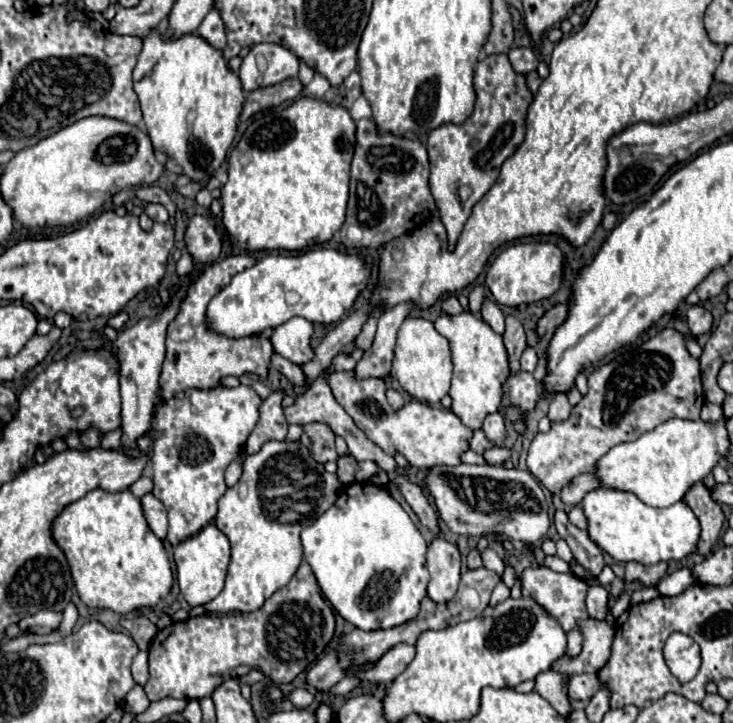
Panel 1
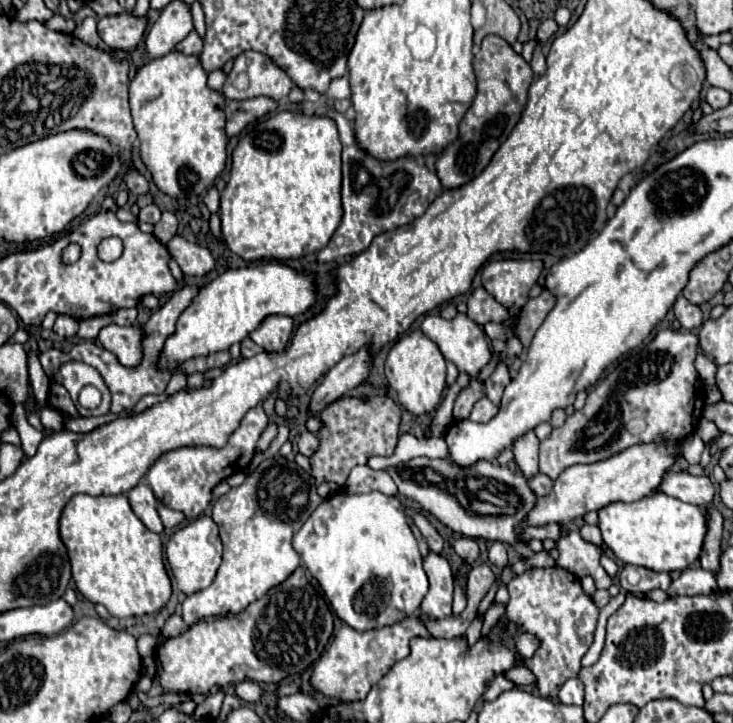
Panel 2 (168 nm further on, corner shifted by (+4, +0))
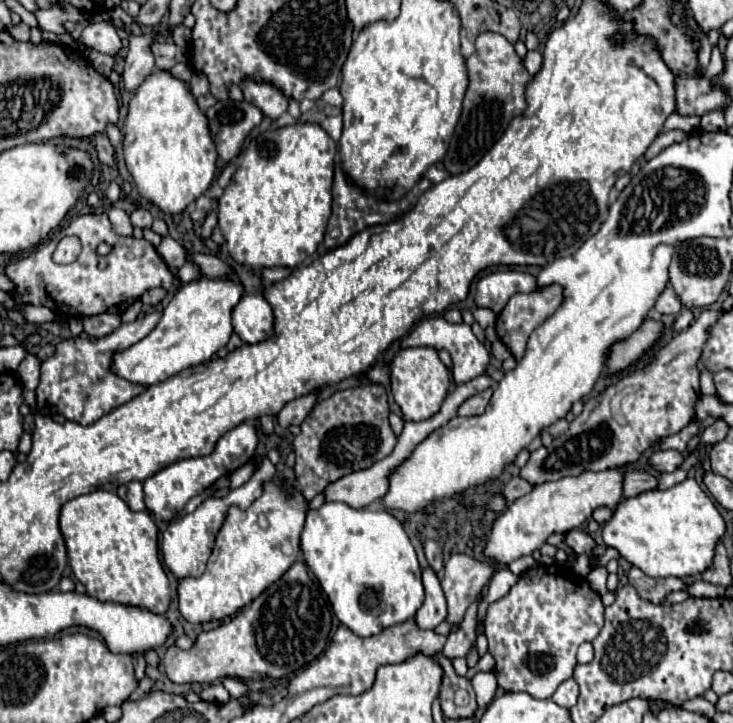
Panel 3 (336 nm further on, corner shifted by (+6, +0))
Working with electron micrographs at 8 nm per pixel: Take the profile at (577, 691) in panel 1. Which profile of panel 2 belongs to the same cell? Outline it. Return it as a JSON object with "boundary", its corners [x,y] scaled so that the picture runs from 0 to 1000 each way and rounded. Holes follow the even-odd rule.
{"boundary":[[[789,936],[775,939],[761,959],[761,967],[772,975],[794,975],[797,972],[797,945]]]}

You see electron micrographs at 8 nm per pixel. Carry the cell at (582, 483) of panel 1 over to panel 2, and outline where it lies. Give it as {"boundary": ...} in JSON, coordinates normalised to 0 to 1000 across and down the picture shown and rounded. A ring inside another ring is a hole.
{"boundary":[[[734,654],[731,660],[720,663],[720,671],[726,671],[726,679],[729,679],[734,687],[739,687],[739,685],[750,685],[750,682],[753,682],[756,665],[753,665],[748,657]]]}

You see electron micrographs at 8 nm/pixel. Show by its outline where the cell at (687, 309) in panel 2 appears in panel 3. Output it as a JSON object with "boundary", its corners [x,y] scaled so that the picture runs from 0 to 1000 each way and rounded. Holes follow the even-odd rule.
{"boundary":[[[909,394],[909,400],[900,405],[900,411],[895,414],[892,427],[898,433],[917,433],[917,436],[925,436],[928,433],[930,419],[925,416],[925,408],[920,405],[920,400],[914,400],[914,394]]]}

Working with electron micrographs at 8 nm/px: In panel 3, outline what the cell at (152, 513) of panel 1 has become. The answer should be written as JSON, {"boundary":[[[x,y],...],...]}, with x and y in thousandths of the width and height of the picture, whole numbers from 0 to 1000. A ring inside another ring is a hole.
{"boundary":[[[177,665],[172,671],[161,674],[161,687],[180,704],[180,707],[196,707],[196,682],[194,682],[194,668],[191,665]]]}

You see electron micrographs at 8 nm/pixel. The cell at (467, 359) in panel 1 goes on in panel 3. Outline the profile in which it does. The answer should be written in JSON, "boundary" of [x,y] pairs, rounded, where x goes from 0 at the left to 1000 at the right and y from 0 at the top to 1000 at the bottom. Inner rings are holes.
{"boundary":[[[581,438],[573,450],[565,452],[565,458],[546,470],[547,481],[557,480],[589,480],[589,483],[608,483],[617,494],[617,519],[622,530],[636,530],[652,519],[658,519],[663,513],[668,499],[667,484],[649,469],[649,463],[644,461],[641,450],[636,447],[611,447],[606,438]]]}

